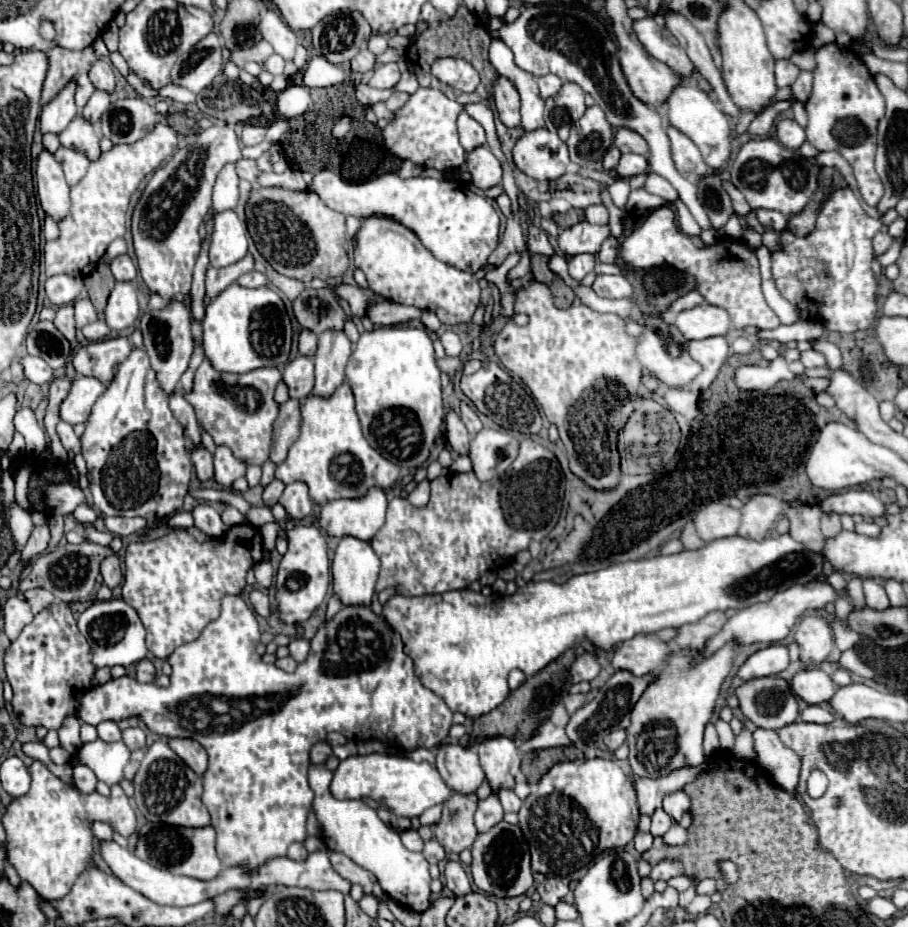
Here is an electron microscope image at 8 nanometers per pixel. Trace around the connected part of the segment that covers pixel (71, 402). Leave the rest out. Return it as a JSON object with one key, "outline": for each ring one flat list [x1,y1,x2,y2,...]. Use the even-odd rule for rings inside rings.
{"outline":[[78,376,72,382,72,388,68,392,68,396,62,400,60,404,60,420,68,422,68,424,78,424,78,422,86,422,86,418,90,416,92,404,96,402,96,398,104,392,104,384,98,382,96,378,88,378,88,376]]}

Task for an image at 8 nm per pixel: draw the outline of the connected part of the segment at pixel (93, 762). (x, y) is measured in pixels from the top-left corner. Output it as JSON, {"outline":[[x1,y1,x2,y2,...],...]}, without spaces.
{"outline":[[94,740,84,744,78,754,70,760,70,764,82,762,86,764,98,780,106,782,108,786,118,784,122,780,122,770,130,760,130,750,124,742,102,742]]}

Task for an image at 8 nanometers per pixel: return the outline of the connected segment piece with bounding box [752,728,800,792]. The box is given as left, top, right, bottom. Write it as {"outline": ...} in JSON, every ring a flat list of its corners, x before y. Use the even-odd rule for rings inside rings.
{"outline":[[756,728,754,748,758,754,758,764,788,792,796,790,800,774,800,758,782,744,774,730]]}

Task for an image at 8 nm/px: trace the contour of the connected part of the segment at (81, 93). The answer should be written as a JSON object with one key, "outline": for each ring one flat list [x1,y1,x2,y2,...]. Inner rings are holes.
{"outline":[[82,72,76,82,78,82,78,88,76,88,76,106,78,106,78,110,82,110,96,88,94,88,94,84,90,82,90,78,88,78,86,72]]}

